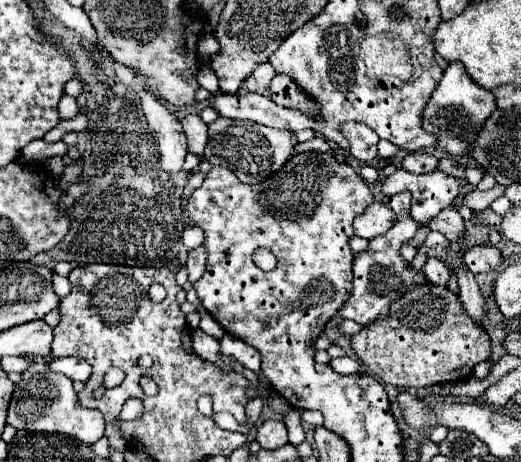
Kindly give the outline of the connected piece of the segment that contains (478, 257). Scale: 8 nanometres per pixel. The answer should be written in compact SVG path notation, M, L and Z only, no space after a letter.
M478 245L478 247L472 247L470 251L466 251L466 255L462 259L470 271L488 273L500 265L502 255L492 245Z

